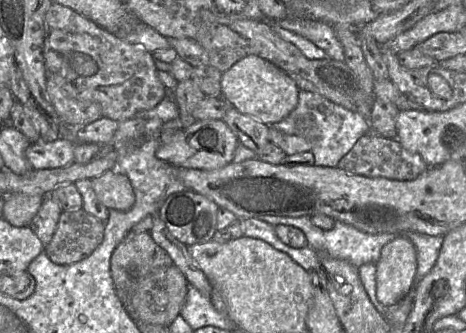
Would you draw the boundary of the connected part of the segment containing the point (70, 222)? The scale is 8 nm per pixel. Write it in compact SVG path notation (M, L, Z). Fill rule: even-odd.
M82 209L62 211L45 253L55 264L74 264L88 257L102 243L104 231L105 222Z

